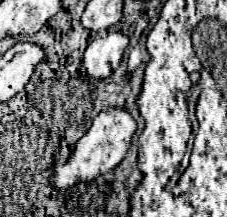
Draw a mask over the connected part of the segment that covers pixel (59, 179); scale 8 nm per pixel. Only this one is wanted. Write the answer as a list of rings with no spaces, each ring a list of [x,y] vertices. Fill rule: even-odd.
[[[114,109],[110,113],[98,113],[96,119],[92,121],[92,127],[80,137],[80,141],[76,143],[76,149],[72,149],[68,161],[64,165],[54,167],[50,183],[58,191],[68,191],[76,183],[94,181],[96,177],[114,169],[124,159],[134,131],[136,131],[136,121],[130,117],[130,113],[126,109]]]

